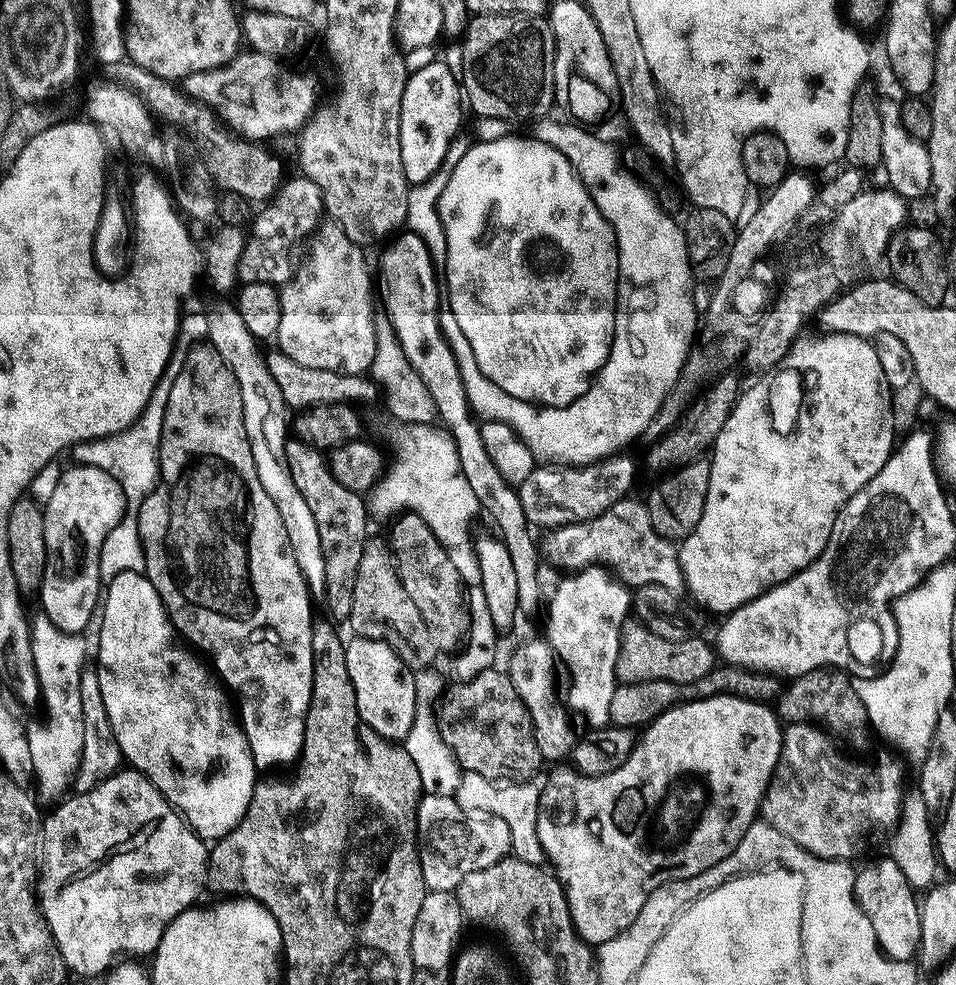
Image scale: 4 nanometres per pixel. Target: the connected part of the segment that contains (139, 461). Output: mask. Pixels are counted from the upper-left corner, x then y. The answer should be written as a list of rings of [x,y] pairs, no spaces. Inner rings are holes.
[[[200,312],[185,313],[180,320],[179,330],[176,336],[176,345],[172,349],[172,357],[168,360],[166,370],[154,386],[150,394],[150,402],[145,406],[139,420],[127,428],[125,432],[119,432],[117,436],[106,436],[103,440],[86,440],[83,444],[77,444],[71,449],[71,459],[77,464],[89,464],[95,468],[106,470],[116,479],[119,491],[124,491],[124,500],[128,503],[128,513],[117,519],[108,530],[108,536],[104,539],[104,545],[100,551],[100,578],[107,582],[123,572],[144,571],[144,551],[140,545],[140,535],[136,525],[136,515],[144,497],[149,496],[156,486],[160,474],[160,435],[162,434],[162,422],[166,414],[166,402],[170,402],[170,386],[174,386],[174,378],[182,374],[182,366],[192,348],[203,343],[209,334],[209,317]]]

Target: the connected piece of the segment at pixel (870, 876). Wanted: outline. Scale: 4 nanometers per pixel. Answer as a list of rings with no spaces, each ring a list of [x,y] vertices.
[[[890,858],[876,860],[856,872],[856,892],[872,892],[869,896],[861,895],[859,901],[870,918],[870,926],[874,926],[881,952],[890,960],[912,960],[920,951],[920,905],[917,893],[907,887],[902,870]]]

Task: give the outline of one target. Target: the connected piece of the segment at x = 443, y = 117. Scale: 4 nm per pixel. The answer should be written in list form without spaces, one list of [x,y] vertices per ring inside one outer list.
[[[432,60],[409,75],[402,90],[400,111],[402,170],[409,185],[415,186],[426,182],[442,166],[453,140],[462,132],[460,104],[462,108],[462,84],[453,65],[451,68],[440,60]]]

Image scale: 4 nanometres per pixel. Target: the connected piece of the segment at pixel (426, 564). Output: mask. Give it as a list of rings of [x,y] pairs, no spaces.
[[[409,511],[397,516],[400,517],[393,522],[386,544],[398,578],[402,586],[406,586],[406,594],[410,594],[414,606],[418,606],[418,614],[422,614],[426,626],[436,637],[437,645],[441,649],[452,648],[456,643],[459,645],[469,629],[470,612],[458,570],[421,516]]]

